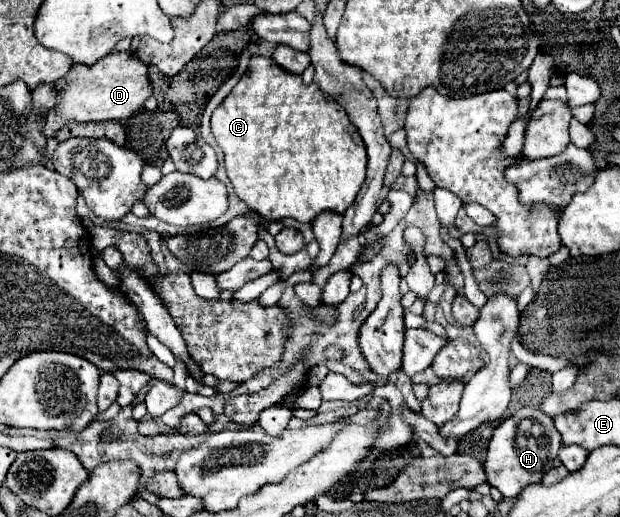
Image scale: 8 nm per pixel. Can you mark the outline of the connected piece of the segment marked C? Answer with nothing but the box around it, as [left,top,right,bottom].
[211,55,367,223]

